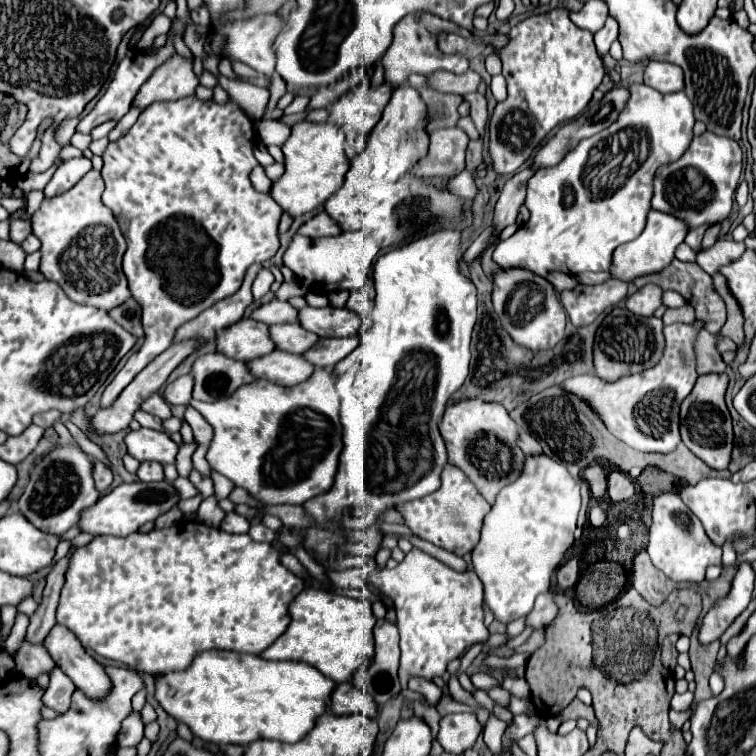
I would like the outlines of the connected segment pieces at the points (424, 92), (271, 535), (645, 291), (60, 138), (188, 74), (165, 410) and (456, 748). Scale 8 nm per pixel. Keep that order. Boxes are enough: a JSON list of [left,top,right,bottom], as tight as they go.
[[407,74,463,138],[249,524,275,542],[625,284,663,316],[55,118,79,148],[133,56,199,110],[141,394,171,420],[437,712,481,754]]

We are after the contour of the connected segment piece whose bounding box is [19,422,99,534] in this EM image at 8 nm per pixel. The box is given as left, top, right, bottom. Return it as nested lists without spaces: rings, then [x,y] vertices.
[[[57,422],[53,428],[57,432],[57,440],[49,452],[35,460],[29,484],[19,500],[19,510],[35,528],[51,534],[63,534],[79,522],[81,512],[91,508],[97,502],[99,494],[93,486],[91,458],[75,444],[75,440],[63,424]]]

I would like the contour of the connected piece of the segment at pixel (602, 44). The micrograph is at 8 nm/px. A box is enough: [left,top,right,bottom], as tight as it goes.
[595,18,617,56]

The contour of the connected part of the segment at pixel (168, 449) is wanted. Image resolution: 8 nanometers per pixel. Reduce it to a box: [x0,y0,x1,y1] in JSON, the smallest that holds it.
[125,428,179,464]

